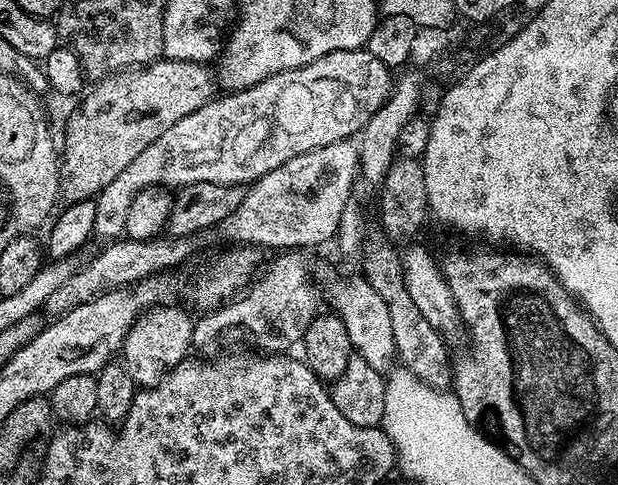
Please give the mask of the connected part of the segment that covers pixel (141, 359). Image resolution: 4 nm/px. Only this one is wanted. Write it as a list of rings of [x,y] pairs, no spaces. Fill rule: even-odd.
[[[175,304],[155,306],[134,323],[120,351],[121,361],[132,376],[135,387],[154,386],[173,366],[185,362],[192,350],[195,319]]]

